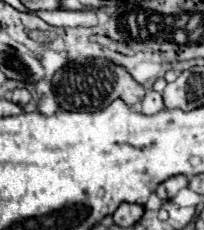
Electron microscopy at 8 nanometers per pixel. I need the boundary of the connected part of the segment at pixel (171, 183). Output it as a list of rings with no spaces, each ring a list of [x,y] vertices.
[[[172,176],[168,180],[164,180],[158,188],[156,188],[156,196],[162,200],[162,202],[168,202],[172,200],[182,188],[188,186],[188,178],[186,176]]]

